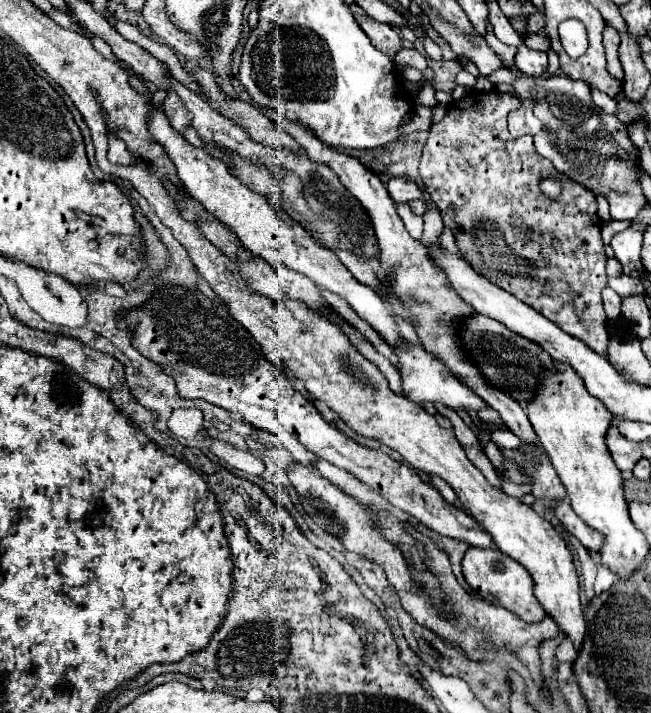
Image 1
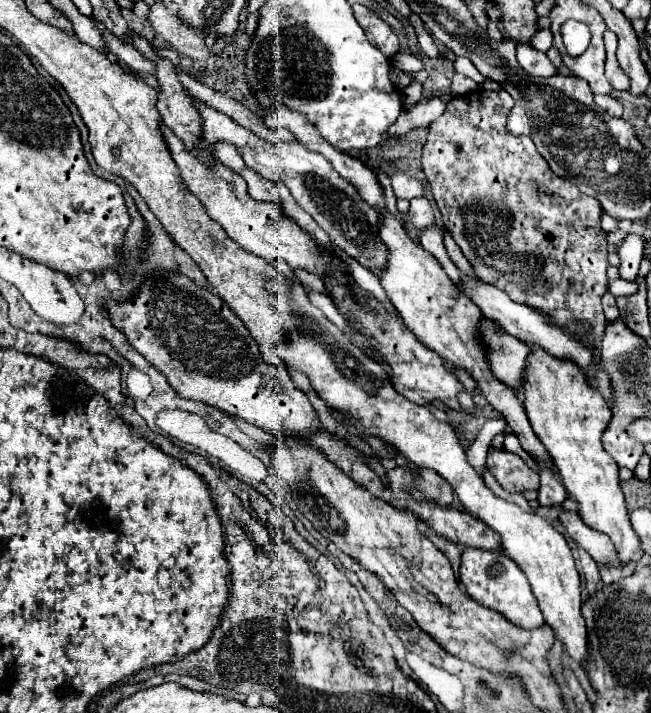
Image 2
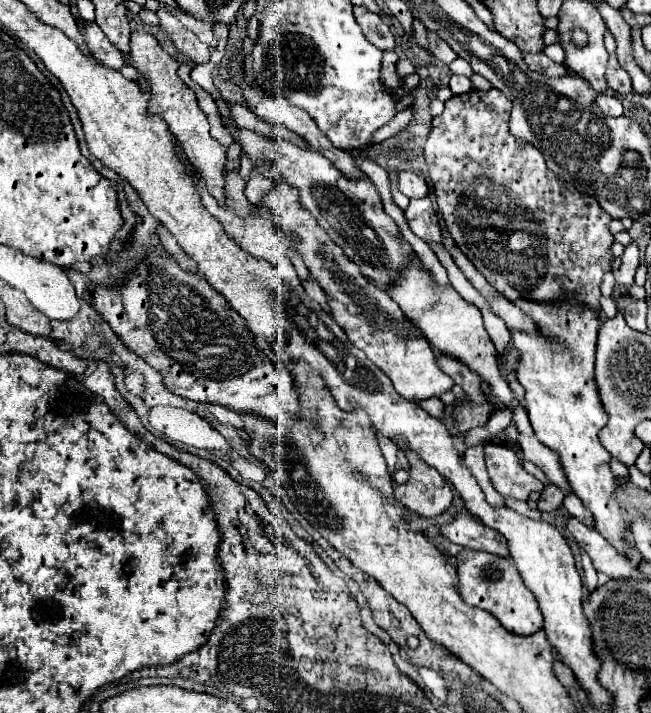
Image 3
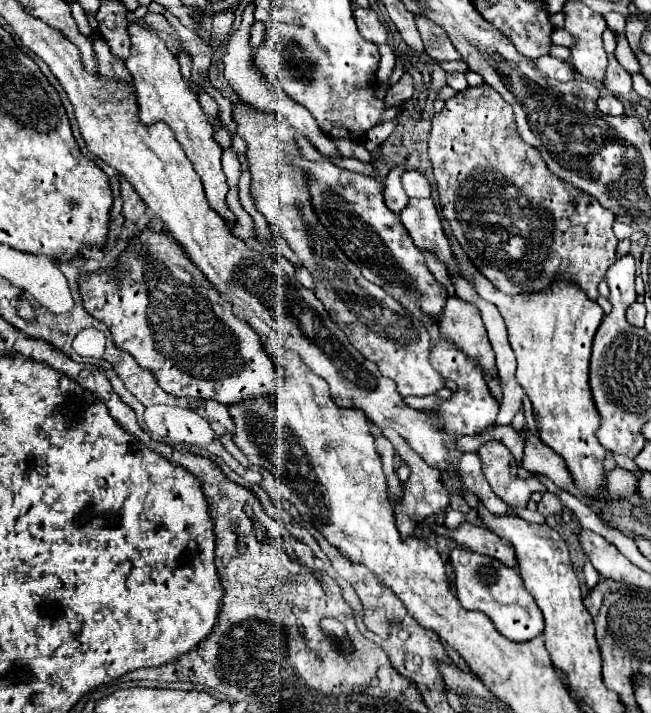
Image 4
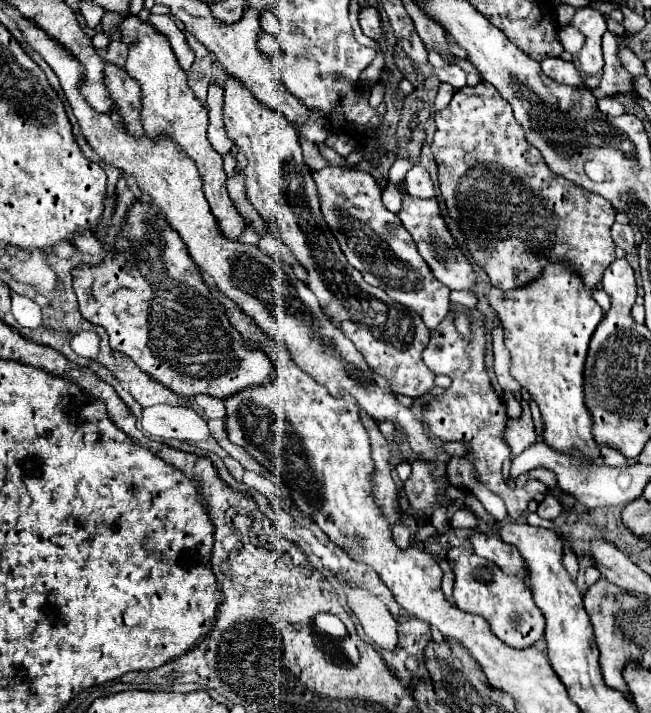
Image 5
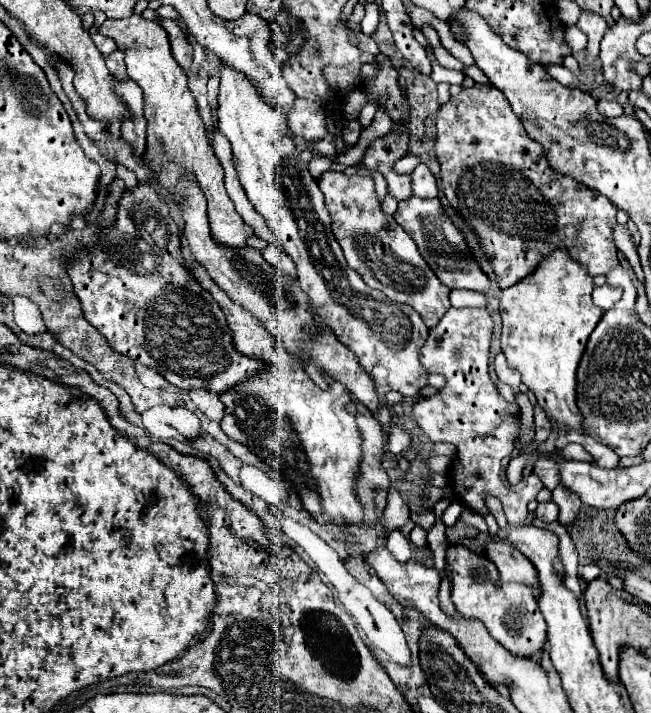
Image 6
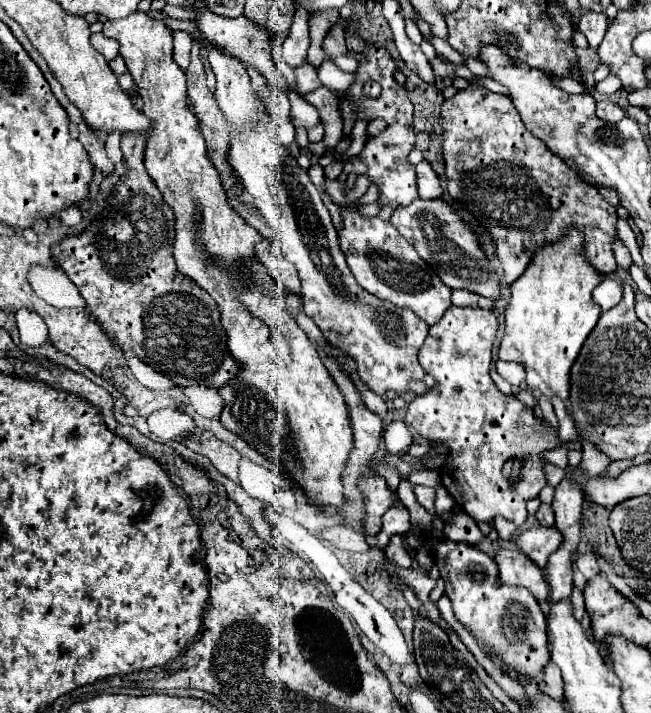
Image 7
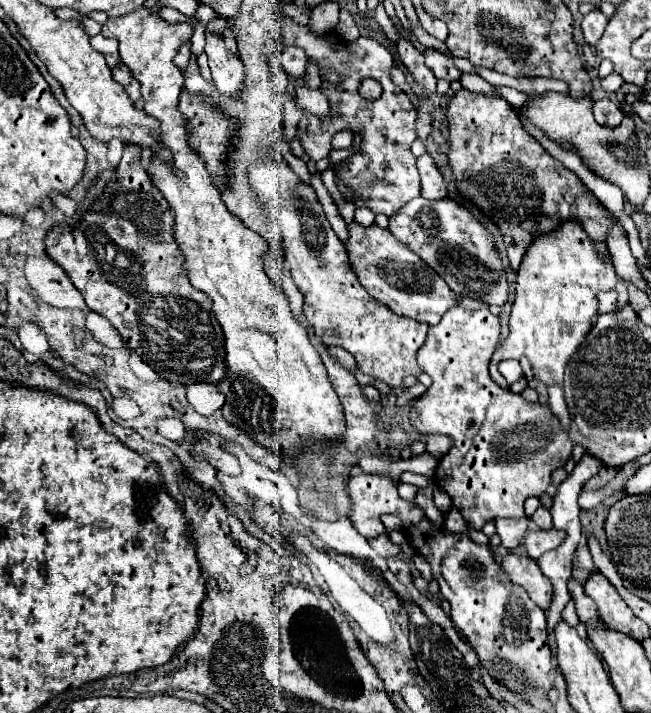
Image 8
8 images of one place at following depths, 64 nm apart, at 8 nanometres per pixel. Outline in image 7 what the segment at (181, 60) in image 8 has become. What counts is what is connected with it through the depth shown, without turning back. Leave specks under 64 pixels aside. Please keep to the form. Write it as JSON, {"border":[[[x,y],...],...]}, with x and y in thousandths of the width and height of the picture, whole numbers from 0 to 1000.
{"border":[[[267,42],[267,87],[280,98],[286,98],[292,90],[292,65],[295,65],[292,48],[280,42]]]}

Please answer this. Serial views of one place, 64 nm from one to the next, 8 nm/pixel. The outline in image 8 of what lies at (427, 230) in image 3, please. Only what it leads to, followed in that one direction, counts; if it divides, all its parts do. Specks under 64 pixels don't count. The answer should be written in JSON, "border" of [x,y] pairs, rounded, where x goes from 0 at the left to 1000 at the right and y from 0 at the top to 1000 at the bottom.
{"border":[[[642,275],[599,303],[596,320],[614,339],[630,345],[664,379],[670,379],[700,412],[762,429],[777,424],[780,396],[777,387],[765,387],[774,381],[774,373],[765,362],[756,331],[716,292],[704,289],[697,281],[651,281]]]}

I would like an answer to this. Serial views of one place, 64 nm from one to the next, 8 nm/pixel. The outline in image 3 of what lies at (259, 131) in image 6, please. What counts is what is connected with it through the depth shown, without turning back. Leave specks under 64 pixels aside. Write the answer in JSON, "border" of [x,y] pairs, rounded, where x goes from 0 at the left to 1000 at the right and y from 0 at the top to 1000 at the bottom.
{"border":[[[436,252],[421,255],[421,264],[406,275],[402,289],[418,295],[418,303],[427,314],[427,320],[436,320],[439,325],[449,325],[461,331],[461,348],[467,348],[467,367],[476,376],[482,393],[495,401],[495,407],[504,415],[504,426],[510,432],[513,449],[528,460],[538,480],[559,491],[562,499],[584,516],[590,525],[602,533],[605,547],[633,564],[648,564],[657,558],[676,558],[679,553],[691,550],[697,544],[697,533],[679,522],[670,505],[670,494],[664,485],[621,449],[621,440],[602,421],[596,421],[596,412],[584,404],[578,404],[571,396],[565,396],[553,376],[528,359],[528,353],[504,337],[504,328],[473,303],[470,292],[461,292],[461,283],[455,281],[455,269],[436,258]]]}

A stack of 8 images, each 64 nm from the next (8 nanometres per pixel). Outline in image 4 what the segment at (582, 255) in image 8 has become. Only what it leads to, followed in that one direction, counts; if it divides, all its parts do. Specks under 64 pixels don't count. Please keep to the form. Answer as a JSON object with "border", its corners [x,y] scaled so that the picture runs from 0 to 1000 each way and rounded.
{"border":[[[737,381],[725,384],[725,396],[731,410],[743,421],[759,424],[777,449],[780,477],[796,502],[793,533],[817,564],[826,614],[866,642],[885,684],[897,690],[912,715],[922,715],[925,732],[937,735],[940,712],[928,698],[931,659],[925,651],[934,634],[916,614],[922,581],[916,578],[906,547],[909,477],[928,446],[925,432],[873,396],[854,398],[848,410],[826,410],[817,415],[774,415],[762,410]]]}

